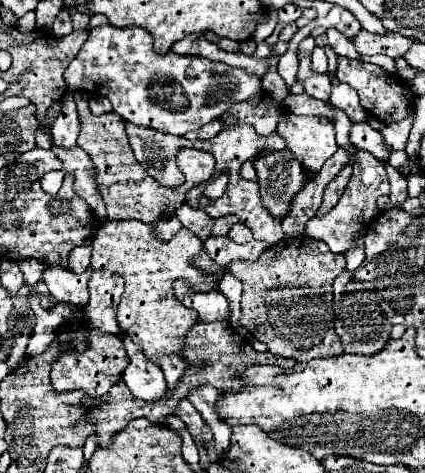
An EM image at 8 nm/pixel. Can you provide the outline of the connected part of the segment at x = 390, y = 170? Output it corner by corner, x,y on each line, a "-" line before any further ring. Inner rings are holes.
385,165
385,171
389,175
389,183
391,183
391,193
389,199
393,205
399,205
407,199
407,179
391,165

